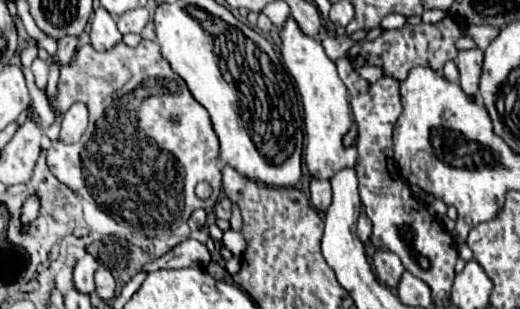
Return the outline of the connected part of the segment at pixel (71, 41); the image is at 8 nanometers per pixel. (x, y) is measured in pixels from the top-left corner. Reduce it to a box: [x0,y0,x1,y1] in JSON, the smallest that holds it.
[52,36,78,64]

